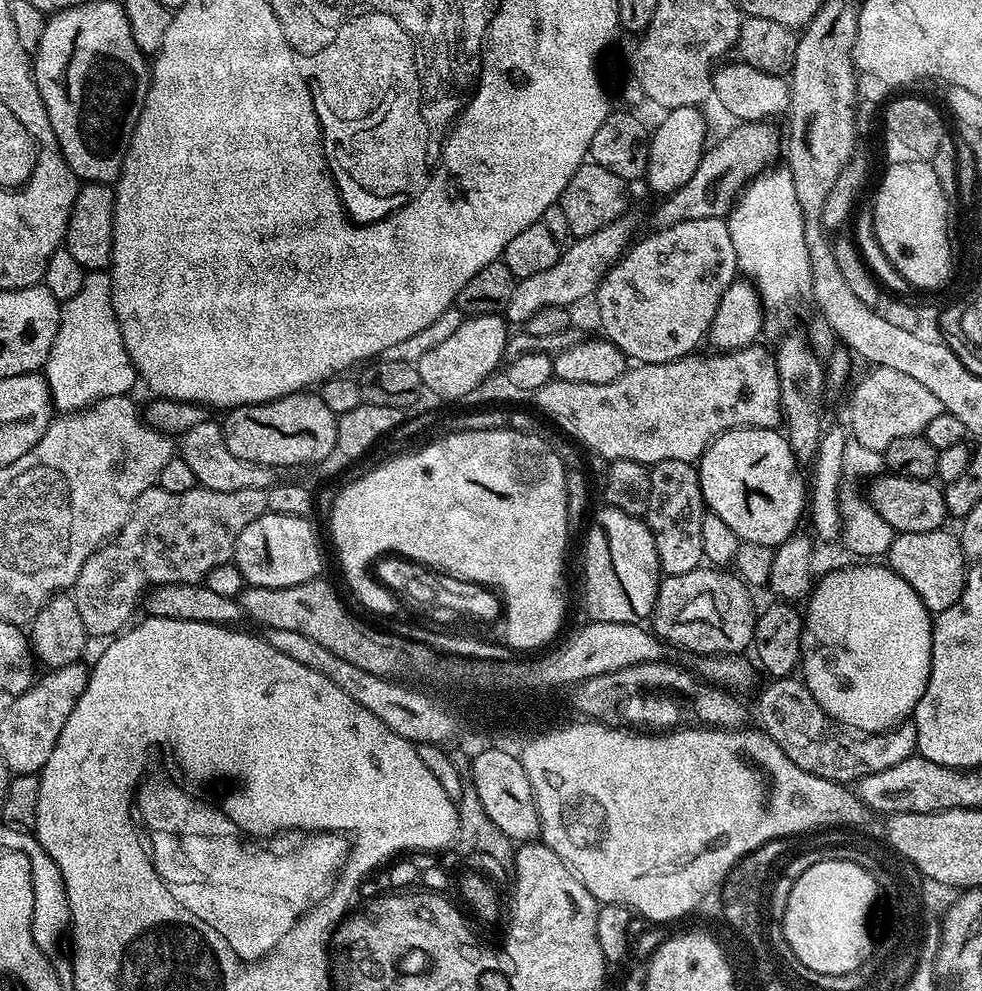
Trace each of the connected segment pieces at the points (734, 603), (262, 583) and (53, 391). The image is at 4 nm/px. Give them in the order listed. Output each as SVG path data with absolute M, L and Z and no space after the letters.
M701 566L690 570L690 574L664 576L650 617L651 631L671 647L673 644L685 648L696 656L743 653L743 648L751 645L758 615L757 609L752 609L751 594L738 575L716 566Z
M267 511L254 518L238 534L234 563L244 576L245 585L253 588L289 588L321 575L324 560L320 557L320 540L312 529L311 519Z
M88 270L84 273L84 285L74 298L63 301L60 310L58 334L52 343L48 361L44 363L42 375L48 381L48 393L52 396L52 407L57 413L82 412L97 400L107 396L123 396L131 393L138 384L136 368L122 342L122 330L116 320L112 305L112 277L104 270Z

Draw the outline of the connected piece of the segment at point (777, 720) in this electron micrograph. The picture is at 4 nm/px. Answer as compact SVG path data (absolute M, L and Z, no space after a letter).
M776 678L768 682L760 692L760 701L756 704L756 712L754 708L754 716L760 719L759 727L763 732L780 747L786 758L790 758L790 762L794 762L794 766L827 780L855 782L871 772L886 770L886 766L894 766L916 752L915 724L899 723L887 732L853 731L828 717L800 678Z

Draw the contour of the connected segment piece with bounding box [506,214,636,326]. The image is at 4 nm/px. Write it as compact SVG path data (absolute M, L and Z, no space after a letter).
M632 214L620 216L614 222L610 222L602 228L596 230L594 234L586 234L579 238L573 239L572 245L565 247L560 253L558 262L554 262L554 266L550 266L550 270L542 270L542 274L530 274L530 278L525 280L517 280L510 302L506 309L506 320L509 325L516 326L527 325L530 317L538 310L542 310L546 306L558 306L559 308L571 309L572 304L576 304L579 300L584 300L593 295L596 289L600 287L602 278L608 273L608 269L624 255L626 249L633 243L634 235L632 231L636 228L636 220Z

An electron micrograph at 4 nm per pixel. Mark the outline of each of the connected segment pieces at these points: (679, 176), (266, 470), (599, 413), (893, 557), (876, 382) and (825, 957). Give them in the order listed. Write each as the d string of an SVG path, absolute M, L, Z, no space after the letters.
M678 106L669 108L663 113L660 125L650 132L648 141L648 170L646 181L656 192L671 194L676 192L690 178L694 178L694 170L702 162L708 140L708 124L704 121L703 111L694 106Z
M209 418L198 422L198 426L186 430L184 436L178 440L178 454L190 466L194 473L197 485L210 490L267 490L278 480L277 469L259 464L258 462L246 462L246 458L237 458L226 446L224 429L215 419Z
M753 346L737 352L714 354L712 358L689 354L665 364L636 364L614 382L583 384L553 378L537 392L531 393L539 411L565 437L589 448L604 462L629 460L645 466L677 460L687 464L699 461L716 437L735 428L774 428L782 424L778 374L771 351Z
M955 531L902 532L893 535L886 557L889 568L899 574L914 588L929 612L944 612L960 603L964 589L964 555L959 535Z
M872 368L857 382L852 392L846 424L851 439L862 442L866 450L883 454L894 438L921 435L925 426L938 418L941 410L938 398L934 398L934 394L930 394L930 390L926 390L926 386L920 385L916 379L898 370Z
M845 860L840 866L822 866L812 870L808 876L791 881L784 911L784 934L790 950L803 964L812 964L813 970L842 972L862 959L862 952L868 939L866 914L870 903L870 881L859 869Z

